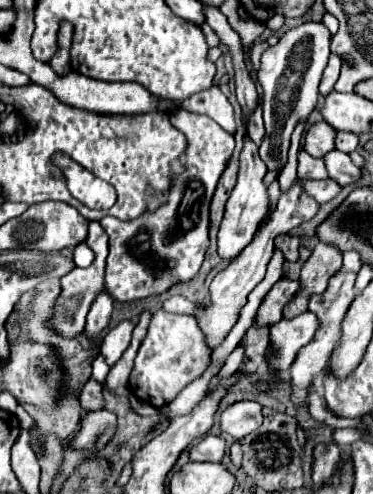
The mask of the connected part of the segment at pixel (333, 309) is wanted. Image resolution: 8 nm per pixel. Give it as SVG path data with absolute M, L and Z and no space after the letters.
M337 273L329 279L329 287L321 295L313 295L309 301L309 311L317 315L317 319L321 321L321 329L317 329L313 341L299 351L295 363L289 369L291 385L293 385L291 401L295 405L301 405L307 399L309 385L313 383L313 377L317 377L327 367L329 353L335 349L337 341L341 339L341 317L345 317L345 309L349 309L349 301L353 301L353 297L355 297L355 289L353 289L355 279L357 279L357 273Z

